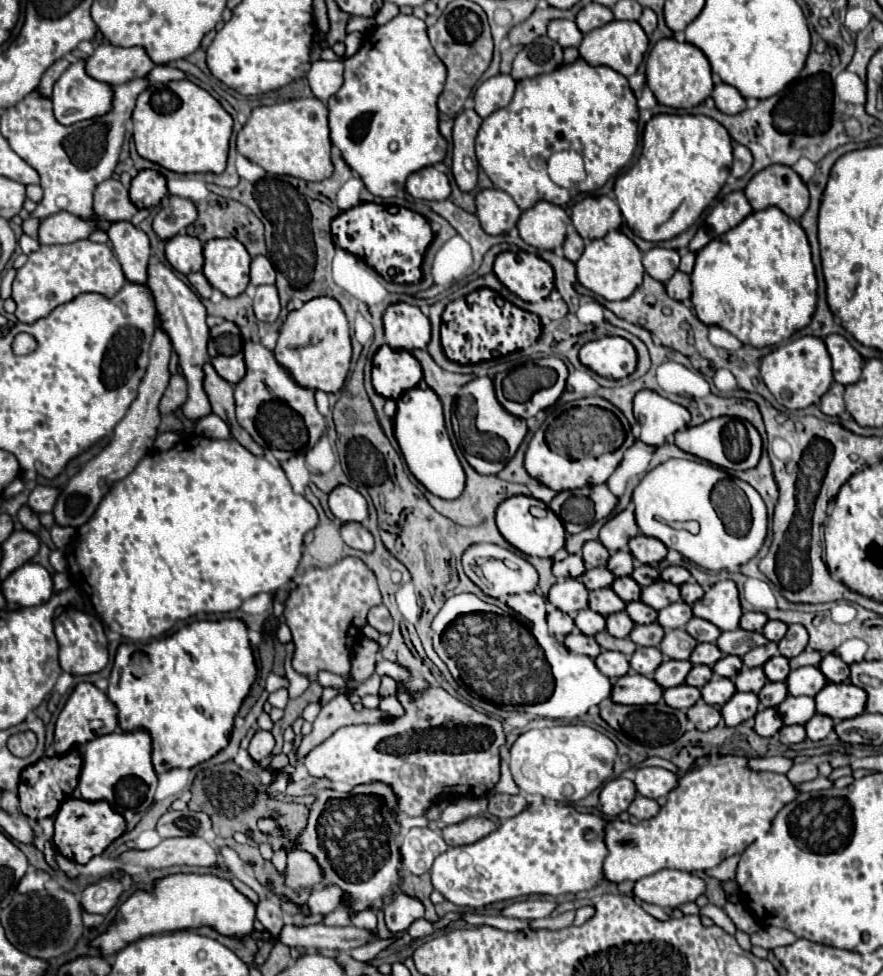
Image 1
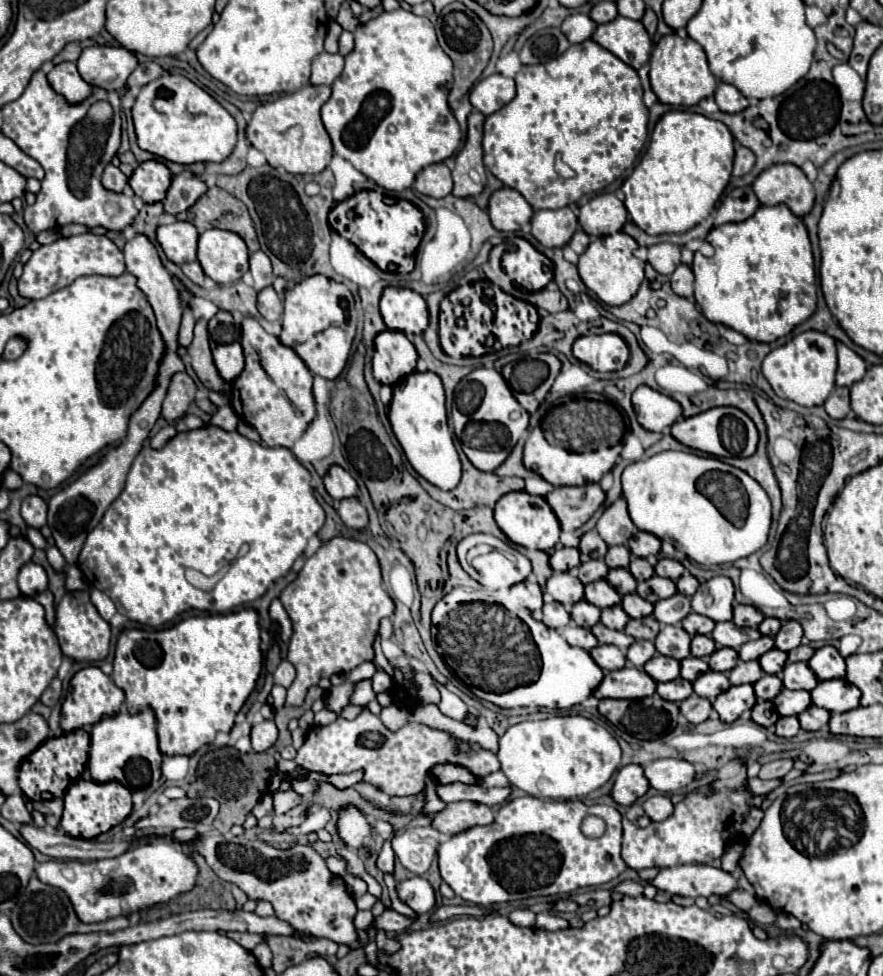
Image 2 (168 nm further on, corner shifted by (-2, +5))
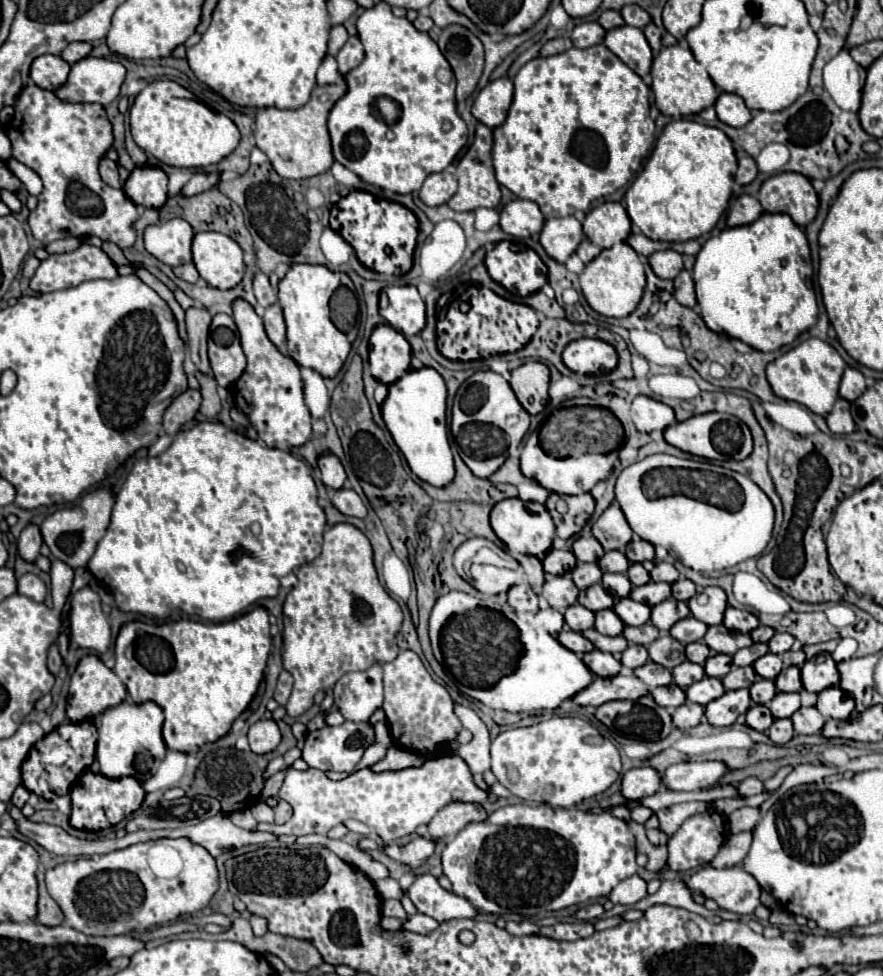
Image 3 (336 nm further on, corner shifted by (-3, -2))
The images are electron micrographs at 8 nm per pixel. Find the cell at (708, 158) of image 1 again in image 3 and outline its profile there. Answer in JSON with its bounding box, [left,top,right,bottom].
[624,120,736,242]

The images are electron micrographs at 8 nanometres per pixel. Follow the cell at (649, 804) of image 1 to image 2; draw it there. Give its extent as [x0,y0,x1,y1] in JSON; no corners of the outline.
[641,795,673,821]

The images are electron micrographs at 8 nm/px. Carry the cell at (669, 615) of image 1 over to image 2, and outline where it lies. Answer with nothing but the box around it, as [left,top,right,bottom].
[655,593,691,625]

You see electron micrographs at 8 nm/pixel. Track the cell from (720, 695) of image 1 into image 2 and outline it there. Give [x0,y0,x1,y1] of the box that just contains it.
[693,671,731,701]

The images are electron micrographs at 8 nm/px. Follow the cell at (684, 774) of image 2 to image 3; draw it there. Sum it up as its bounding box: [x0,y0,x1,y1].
[664,760,728,790]

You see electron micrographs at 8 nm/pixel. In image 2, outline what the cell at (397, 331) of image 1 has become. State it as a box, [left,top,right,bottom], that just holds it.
[381,287,429,335]

